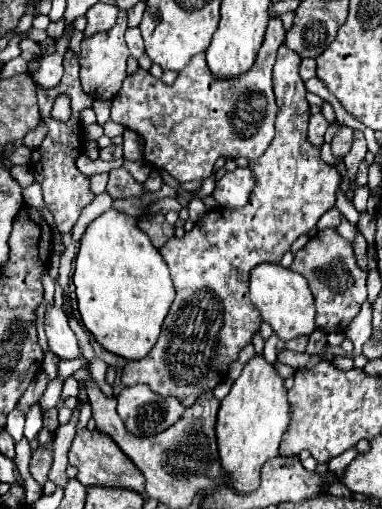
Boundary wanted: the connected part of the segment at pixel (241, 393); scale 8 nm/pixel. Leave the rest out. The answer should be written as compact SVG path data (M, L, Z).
M255 354L233 382L231 392L221 400L217 414L217 444L223 468L231 474L231 484L237 492L251 492L259 484L263 464L279 454L281 438L291 422L291 406L287 388L275 364L267 362L263 354Z

